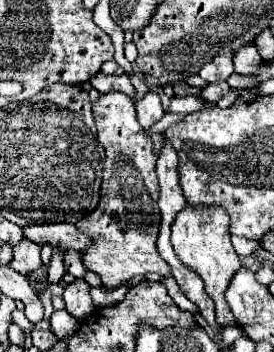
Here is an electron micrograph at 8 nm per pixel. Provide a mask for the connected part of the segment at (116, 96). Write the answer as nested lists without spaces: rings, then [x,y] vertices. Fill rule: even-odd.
[[[107,92],[93,104],[93,116],[97,124],[99,142],[105,148],[105,168],[103,168],[103,186],[101,200],[93,214],[87,214],[77,222],[77,228],[83,234],[95,238],[93,246],[85,250],[85,266],[91,272],[97,272],[103,280],[103,288],[117,288],[129,282],[133,276],[145,276],[157,272],[169,276],[169,264],[157,254],[155,240],[159,230],[159,190],[153,152],[153,140],[141,126],[153,126],[161,116],[161,100],[155,92],[147,92],[139,102],[129,100],[121,92]],[[137,108],[137,118],[135,118]]]

